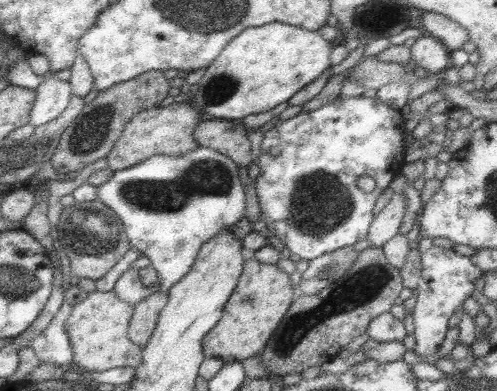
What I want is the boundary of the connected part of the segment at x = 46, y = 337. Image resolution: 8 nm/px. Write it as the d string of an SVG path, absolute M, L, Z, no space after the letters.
M53 316L44 332L34 336L28 342L29 348L35 352L41 363L49 363L67 370L72 362L72 348L64 331L65 318Z

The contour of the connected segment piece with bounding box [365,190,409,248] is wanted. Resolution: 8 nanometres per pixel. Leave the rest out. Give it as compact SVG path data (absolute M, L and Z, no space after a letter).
M403 190L395 192L389 198L389 202L373 218L371 225L369 225L369 231L365 235L365 240L368 240L373 248L382 247L387 240L398 234L398 228L401 225L403 215L405 215L407 204L409 203L405 202Z

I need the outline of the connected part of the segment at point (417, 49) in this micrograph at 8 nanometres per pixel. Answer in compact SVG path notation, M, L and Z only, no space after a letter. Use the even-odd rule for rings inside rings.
M423 34L410 46L410 58L416 66L429 73L444 71L452 66L448 48L435 37Z

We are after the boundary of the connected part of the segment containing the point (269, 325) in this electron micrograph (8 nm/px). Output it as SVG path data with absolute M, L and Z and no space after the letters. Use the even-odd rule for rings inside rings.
M255 258L245 260L220 320L201 339L203 356L213 356L224 363L230 363L258 355L275 328L278 328L296 295L287 273L277 269L275 265L263 264Z

